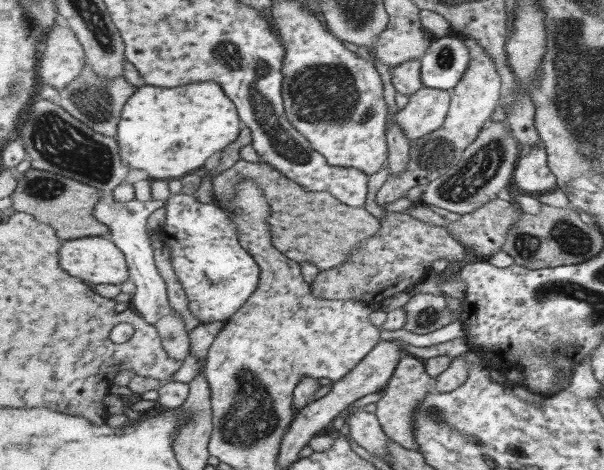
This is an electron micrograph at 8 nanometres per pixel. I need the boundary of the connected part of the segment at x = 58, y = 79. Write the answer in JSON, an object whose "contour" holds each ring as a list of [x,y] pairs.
{"contour":[[[64,21],[57,22],[44,37],[44,48],[39,54],[43,83],[63,90],[82,74],[86,62],[85,47],[75,31]]]}

